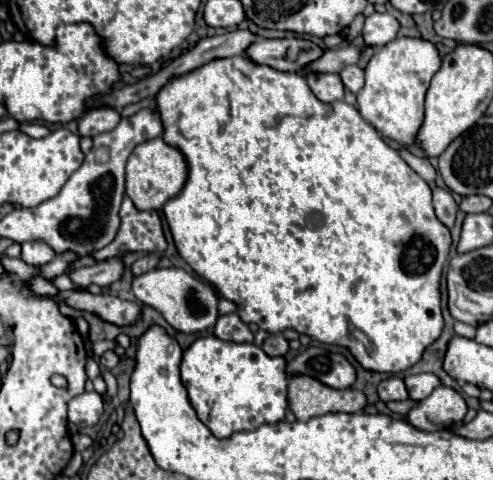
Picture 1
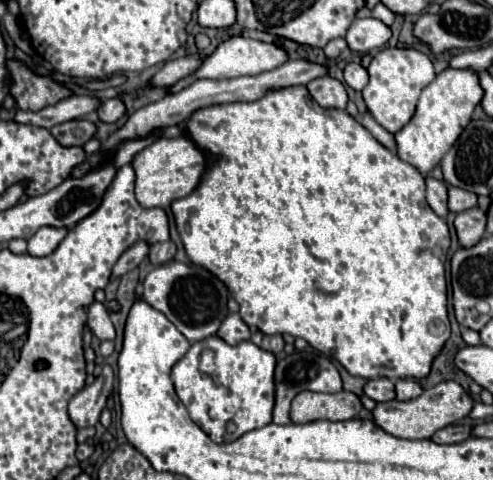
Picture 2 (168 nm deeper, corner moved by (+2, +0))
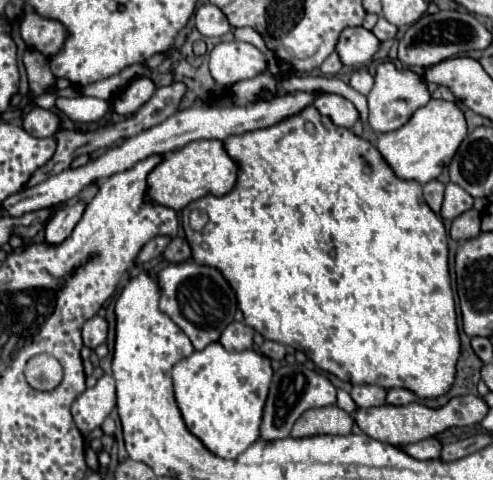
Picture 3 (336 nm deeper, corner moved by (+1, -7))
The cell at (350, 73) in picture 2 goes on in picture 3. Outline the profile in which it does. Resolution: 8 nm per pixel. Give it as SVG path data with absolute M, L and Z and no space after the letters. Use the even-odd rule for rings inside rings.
M356 70L356 72L352 74L352 78L350 78L350 86L352 86L354 90L362 92L362 94L368 94L370 88L372 88L372 84L374 84L374 78L370 76L368 70Z

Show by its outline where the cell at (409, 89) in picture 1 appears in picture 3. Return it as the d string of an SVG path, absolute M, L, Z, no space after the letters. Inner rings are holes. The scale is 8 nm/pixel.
M382 62L376 68L376 82L368 94L368 108L370 108L368 122L372 130L380 134L398 130L412 118L412 114L420 106L428 104L428 100L430 100L430 92L424 76L420 76L414 70L398 70L392 62Z

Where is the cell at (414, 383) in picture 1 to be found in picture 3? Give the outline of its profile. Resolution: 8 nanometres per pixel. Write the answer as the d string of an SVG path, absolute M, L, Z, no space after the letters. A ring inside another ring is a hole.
M392 388L392 390L388 390L386 404L410 404L414 400L416 400L414 392L410 392L406 388Z

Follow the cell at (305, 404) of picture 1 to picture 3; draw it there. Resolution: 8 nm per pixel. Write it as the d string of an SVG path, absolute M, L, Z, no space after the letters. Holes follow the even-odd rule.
M332 404L332 406L306 410L296 420L292 428L292 436L304 438L316 434L350 434L352 426L354 426L354 418L336 404Z

